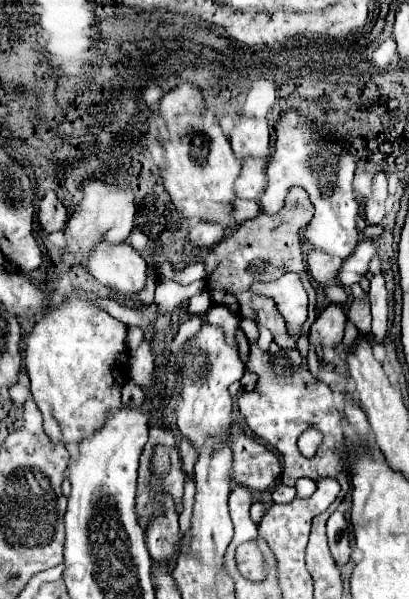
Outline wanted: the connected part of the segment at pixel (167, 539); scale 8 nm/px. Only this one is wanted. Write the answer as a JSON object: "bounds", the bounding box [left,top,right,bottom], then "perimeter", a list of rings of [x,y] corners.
{"bounds":[147,495,181,563],"perimeter":[[[161,495],[159,503],[165,505],[167,511],[149,525],[149,529],[147,529],[147,549],[153,557],[153,561],[173,563],[173,559],[177,555],[177,545],[181,541],[177,513],[173,509],[171,497]]]}

